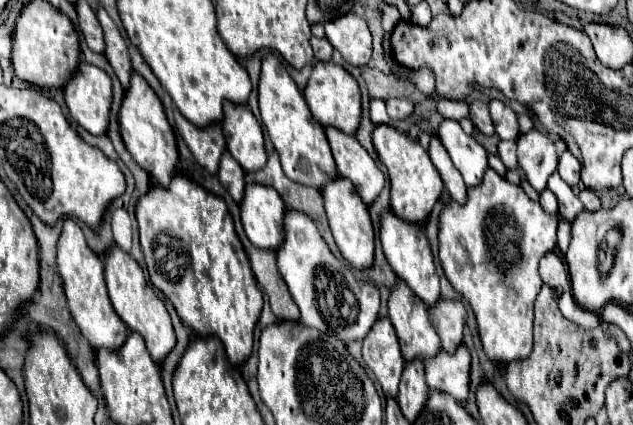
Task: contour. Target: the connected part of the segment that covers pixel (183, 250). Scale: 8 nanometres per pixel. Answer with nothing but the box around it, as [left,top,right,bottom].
[136,174,262,366]

